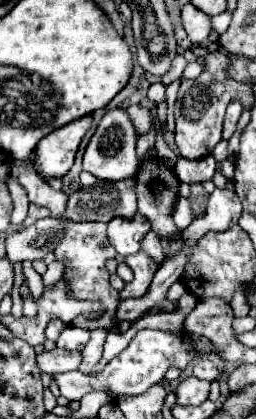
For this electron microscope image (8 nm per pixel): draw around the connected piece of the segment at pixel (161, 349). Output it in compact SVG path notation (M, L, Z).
M141 330L135 334L129 346L123 352L119 352L101 372L83 374L79 370L73 370L65 374L55 374L53 378L59 384L61 396L65 396L67 400L81 400L81 396L95 390L115 394L115 396L135 396L135 394L143 394L153 384L161 382L169 366L177 366L179 370L185 370L191 362L203 356L205 352L199 350L199 346L189 336L185 336L185 332L173 334L165 330Z

